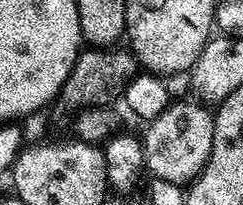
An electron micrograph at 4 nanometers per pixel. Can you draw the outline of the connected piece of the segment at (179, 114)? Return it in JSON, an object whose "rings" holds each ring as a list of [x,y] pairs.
{"rings":[[[171,102],[169,107],[160,113],[160,117],[149,120],[150,127],[142,139],[142,148],[146,154],[145,170],[166,183],[183,183],[189,185],[198,178],[212,153],[212,133],[214,116],[209,106],[201,102]]]}

